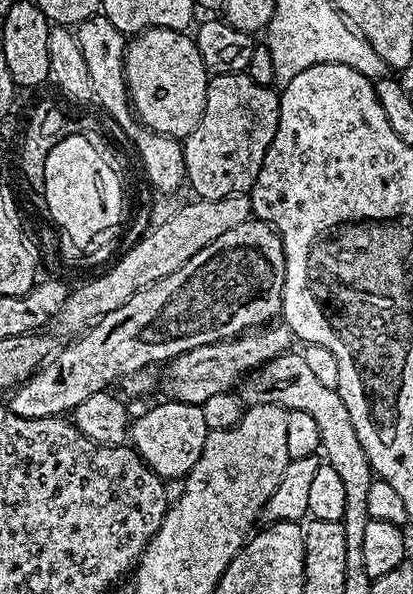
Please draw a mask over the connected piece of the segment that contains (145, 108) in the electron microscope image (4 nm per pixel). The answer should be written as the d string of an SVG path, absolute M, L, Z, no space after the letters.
M154 27L126 44L126 89L142 126L162 135L185 137L196 129L206 104L208 72L189 34Z

